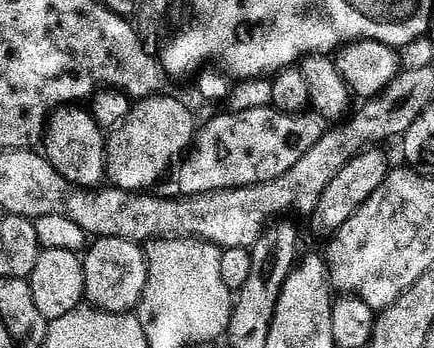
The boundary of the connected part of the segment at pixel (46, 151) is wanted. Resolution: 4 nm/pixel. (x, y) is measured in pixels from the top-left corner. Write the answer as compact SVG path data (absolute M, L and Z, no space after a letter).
M64 105L51 112L42 140L42 154L66 181L75 187L96 189L106 179L106 135L96 124L91 110L80 105Z

